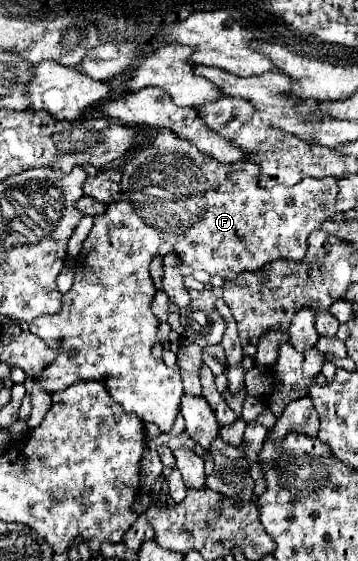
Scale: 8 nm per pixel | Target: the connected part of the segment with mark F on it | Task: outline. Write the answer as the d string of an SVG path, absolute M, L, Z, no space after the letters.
M159 128L153 134L153 140L147 148L139 150L123 168L123 178L121 178L121 198L117 202L107 204L105 214L93 216L93 228L91 234L87 236L87 240L83 242L83 250L79 252L77 260L75 260L75 282L73 288L69 292L63 294L63 310L51 316L39 316L37 320L33 320L29 324L29 330L37 336L41 336L41 340L45 340L45 344L49 344L49 348L53 348L53 352L57 354L57 358L35 378L39 388L53 394L53 392L61 392L65 388L69 388L75 382L81 380L97 380L103 382L107 392L111 394L111 398L115 398L125 412L135 412L143 422L153 422L161 428L161 432L169 432L175 424L175 416L179 410L179 402L183 396L183 384L181 384L181 372L179 366L165 366L163 360L155 360L151 354L153 344L157 342L157 324L159 320L155 318L155 314L151 312L151 298L155 294L155 286L149 274L149 262L153 258L153 254L157 252L157 248L161 246L161 242L169 242L177 248L177 254L183 258L183 262L187 266L191 266L193 270L205 270L211 276L217 274L223 280L233 280L235 276L239 276L241 272L255 272L261 270L265 264L273 262L273 260L303 260L305 252L307 252L307 238L313 230L321 228L321 222L325 218L331 218L337 214L335 208L335 198L337 198L337 180L335 178L305 178L295 186L277 186L277 188L261 188L257 184L257 168L253 168L253 164L249 164L247 160L239 160L239 162L231 162L231 164L223 164L213 160L211 156L205 156L201 152L197 152L197 148L193 148L193 144L189 144L189 140L181 140L179 136L173 136L173 132Z

